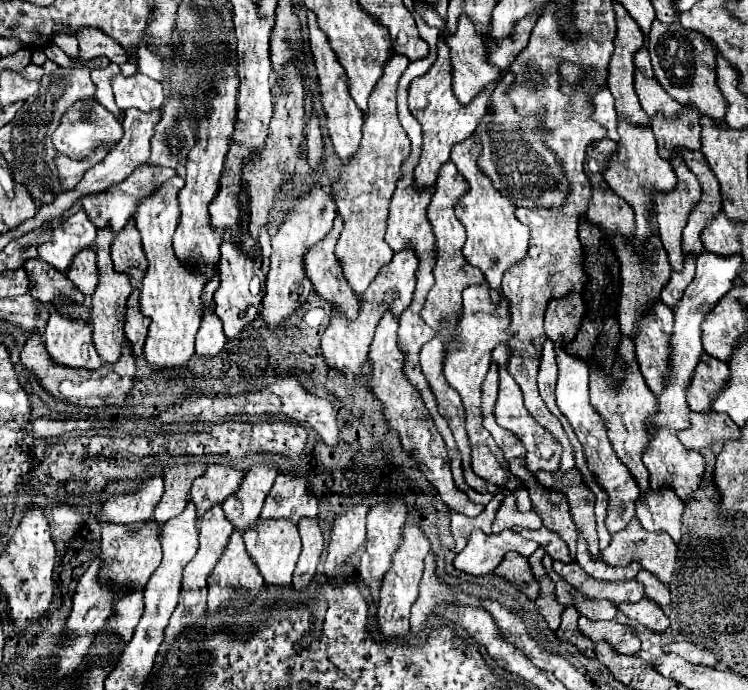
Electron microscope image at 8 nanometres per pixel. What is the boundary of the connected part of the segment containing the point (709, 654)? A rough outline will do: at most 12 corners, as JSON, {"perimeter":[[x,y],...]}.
{"perimeter":[[688,642],[666,644],[664,652],[678,654],[684,660],[712,666],[712,650]]}

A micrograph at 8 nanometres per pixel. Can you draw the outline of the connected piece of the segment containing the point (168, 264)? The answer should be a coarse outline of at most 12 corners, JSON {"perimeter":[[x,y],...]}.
{"perimeter":[[180,176],[138,206],[150,264],[140,310],[152,320],[152,376],[190,370],[226,344],[206,284],[180,264]]}

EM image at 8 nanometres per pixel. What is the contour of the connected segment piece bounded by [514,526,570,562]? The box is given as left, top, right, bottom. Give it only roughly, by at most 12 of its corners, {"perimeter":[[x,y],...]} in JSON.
{"perimeter":[[514,528],[534,540],[550,558],[570,562],[568,546],[548,528]]}

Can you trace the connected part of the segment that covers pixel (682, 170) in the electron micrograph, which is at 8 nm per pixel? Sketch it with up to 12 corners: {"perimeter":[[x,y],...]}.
{"perimeter":[[682,158],[678,186],[652,194],[658,232],[672,270],[684,268],[682,230],[702,186]]}

